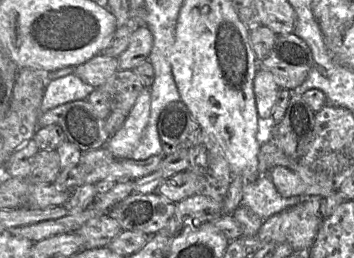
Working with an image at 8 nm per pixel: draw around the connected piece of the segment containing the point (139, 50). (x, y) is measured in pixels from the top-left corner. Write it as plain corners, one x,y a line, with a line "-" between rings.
137,26
127,49
117,57
119,70
134,70
147,61
153,46
153,35
147,26

